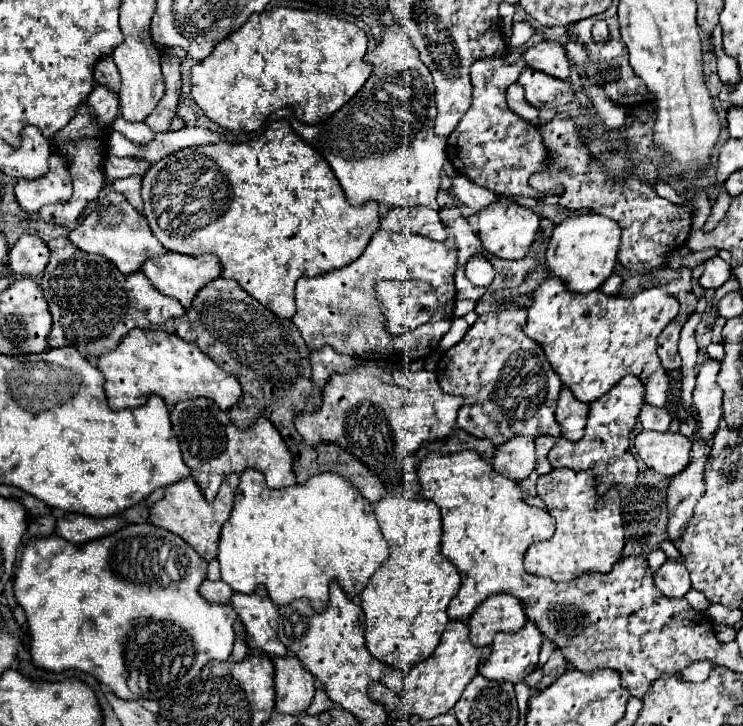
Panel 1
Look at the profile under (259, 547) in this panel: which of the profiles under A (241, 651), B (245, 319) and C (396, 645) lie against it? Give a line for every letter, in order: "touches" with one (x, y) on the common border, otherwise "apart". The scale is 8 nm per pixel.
A: apart
B: touches (343, 478)
C: touches (388, 547)

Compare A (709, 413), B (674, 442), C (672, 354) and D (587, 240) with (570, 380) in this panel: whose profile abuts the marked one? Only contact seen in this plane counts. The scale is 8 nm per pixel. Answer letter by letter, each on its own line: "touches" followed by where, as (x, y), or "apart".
A: apart
B: apart
C: touches (657, 347)
D: touches (568, 288)

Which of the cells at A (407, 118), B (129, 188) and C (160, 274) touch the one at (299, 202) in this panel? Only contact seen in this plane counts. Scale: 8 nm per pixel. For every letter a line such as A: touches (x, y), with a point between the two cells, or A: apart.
A: touches (328, 165)
B: touches (141, 195)
C: touches (201, 255)

